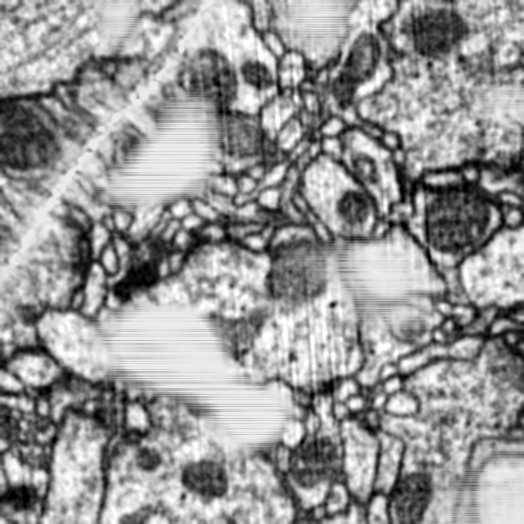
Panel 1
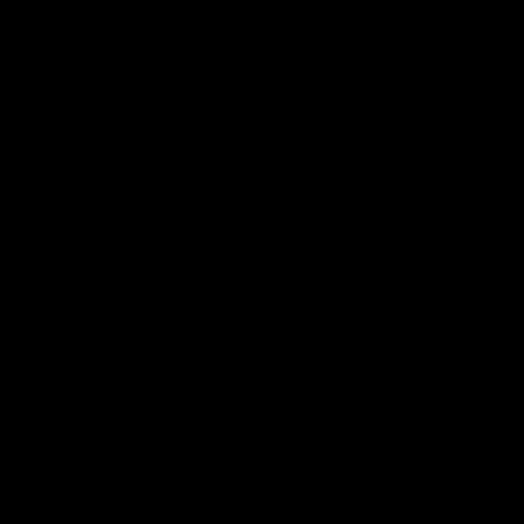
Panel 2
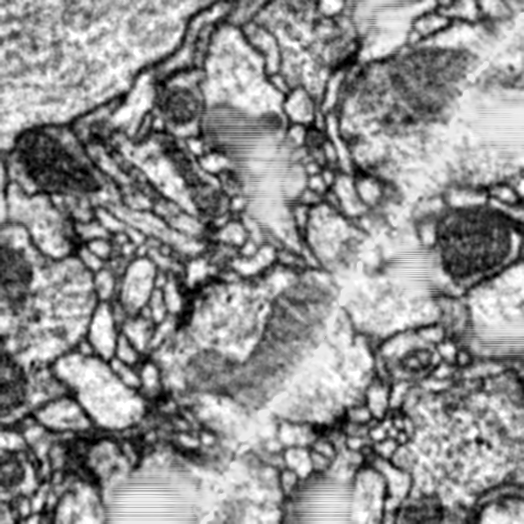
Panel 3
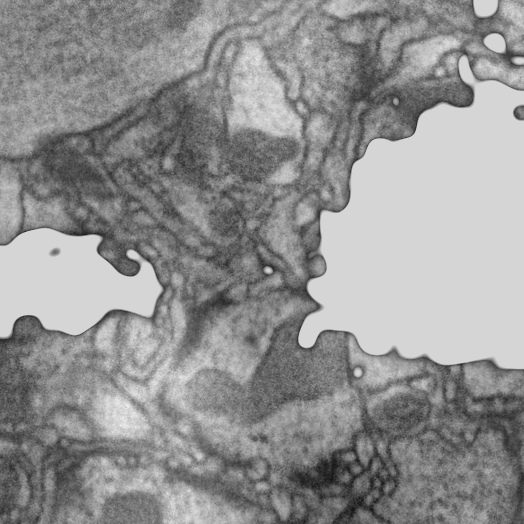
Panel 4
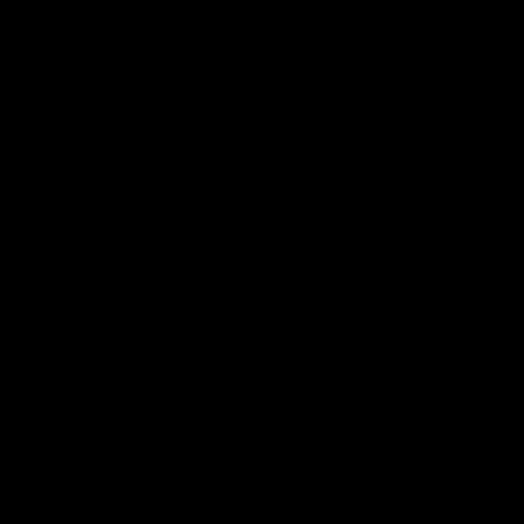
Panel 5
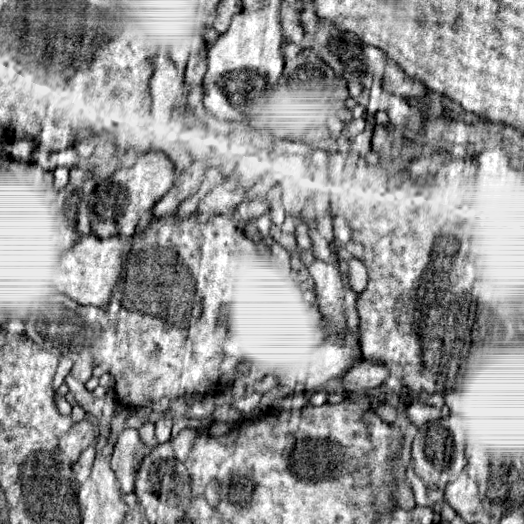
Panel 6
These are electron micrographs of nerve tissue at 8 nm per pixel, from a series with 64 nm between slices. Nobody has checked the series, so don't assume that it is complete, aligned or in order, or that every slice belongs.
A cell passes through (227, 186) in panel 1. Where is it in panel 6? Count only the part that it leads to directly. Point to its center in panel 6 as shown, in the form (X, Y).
(219, 201)

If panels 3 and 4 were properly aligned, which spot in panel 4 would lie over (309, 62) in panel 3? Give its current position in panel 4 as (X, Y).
(333, 90)

